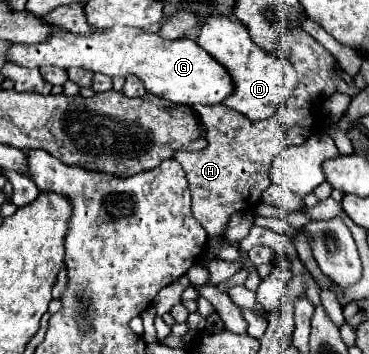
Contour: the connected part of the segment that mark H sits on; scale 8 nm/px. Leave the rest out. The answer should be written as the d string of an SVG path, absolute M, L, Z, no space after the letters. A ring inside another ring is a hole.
M300 29L300 33L288 31L288 35L282 35L276 53L296 69L302 81L298 82L293 96L288 98L282 107L278 107L270 119L250 121L248 117L224 105L194 105L194 113L198 115L200 123L206 125L208 147L198 153L186 153L186 151L174 153L174 159L182 165L190 183L192 213L210 237L224 237L226 225L234 213L248 211L258 205L262 191L270 185L272 159L284 147L300 145L316 133L312 131L316 123L317 128L323 123L315 120L316 115L311 115L311 104L315 100L316 103L320 103L322 99L328 99L330 95L336 93L336 81L334 81L336 59L304 29ZM292 35L300 39L290 41ZM292 43L294 47L298 45L298 51L294 49L294 53L292 53Z

